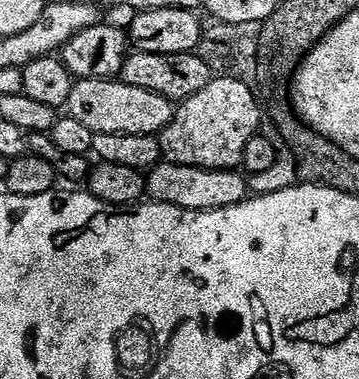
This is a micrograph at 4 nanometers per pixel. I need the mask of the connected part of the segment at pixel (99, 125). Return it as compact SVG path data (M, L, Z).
M80 79L72 89L66 106L67 114L83 122L94 134L155 135L170 124L174 116L173 102L146 89L130 86L118 79Z

